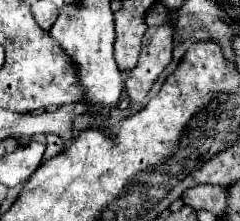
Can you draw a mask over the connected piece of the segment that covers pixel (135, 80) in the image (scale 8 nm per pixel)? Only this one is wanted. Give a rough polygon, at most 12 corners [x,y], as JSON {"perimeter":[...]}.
{"perimeter":[[171,24],[147,28],[141,58],[127,72],[131,104],[145,100],[171,62]]}

